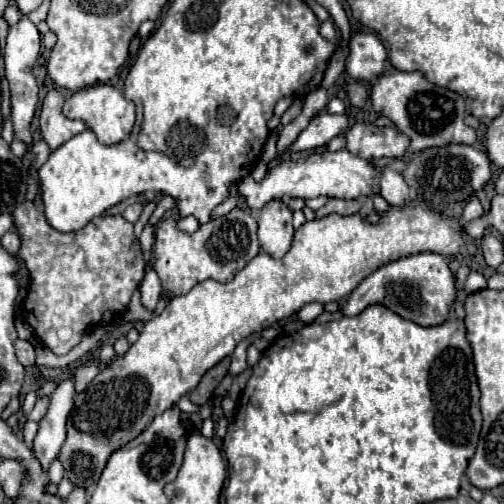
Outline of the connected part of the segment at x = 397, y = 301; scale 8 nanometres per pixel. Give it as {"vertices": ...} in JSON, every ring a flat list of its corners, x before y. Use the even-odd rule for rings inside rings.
{"vertices":[[420,252,414,256,394,260,372,272,368,278,364,278,356,286,356,290,348,296,342,314,356,316,368,304,384,304,392,312,420,326,436,326,442,324,446,318,450,318,450,304,454,302,454,298,456,298,456,280,448,268,448,260,434,252]]}

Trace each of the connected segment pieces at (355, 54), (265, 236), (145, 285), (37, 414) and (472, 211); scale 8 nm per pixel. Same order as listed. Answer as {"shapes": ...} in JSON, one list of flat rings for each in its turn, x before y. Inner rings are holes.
{"shapes":[[[356,32,348,46,346,72,354,80,374,80,382,74,386,64,386,48,372,32]],[[280,200,268,202,260,210,260,218,258,218,260,248,274,258,282,258,292,246,292,238,294,238,292,212]],[[144,253,144,260,146,264,146,276,142,280,142,286,140,286,140,292,142,292,142,304,144,308,148,308,150,312,154,312,158,300,160,300,160,292,162,292,162,286,160,286,160,278,158,274,154,272,152,268,152,253]],[[48,397,41,398,40,400,37,401,31,413,27,415,27,420,37,422,40,421,44,414,46,414,48,406,49,406]],[[472,196,472,200,468,200,468,202,466,202,466,206,464,206,462,220,464,220,464,222,472,222,472,220,480,218,482,214,484,214,484,210,482,210,482,204,478,202,478,198,476,198,476,196]]]}

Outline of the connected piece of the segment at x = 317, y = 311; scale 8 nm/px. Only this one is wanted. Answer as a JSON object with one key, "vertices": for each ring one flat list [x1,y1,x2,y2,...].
{"vertices":[[312,302,312,304,306,304,304,308,300,308,300,312,298,312,298,318,302,320,302,322,306,322,306,324,310,324,316,316,320,316,322,314,322,306,318,304,318,302]]}

